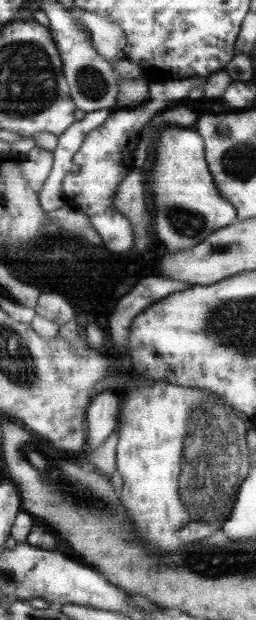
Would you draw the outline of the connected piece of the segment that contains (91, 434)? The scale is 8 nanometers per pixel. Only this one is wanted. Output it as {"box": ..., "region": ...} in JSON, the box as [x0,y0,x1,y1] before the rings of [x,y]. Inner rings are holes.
{"box":[87,391,120,455],"region":[[[102,391],[92,398],[88,407],[88,449],[87,455],[92,454],[107,437],[114,433],[120,409],[120,391]]]}

